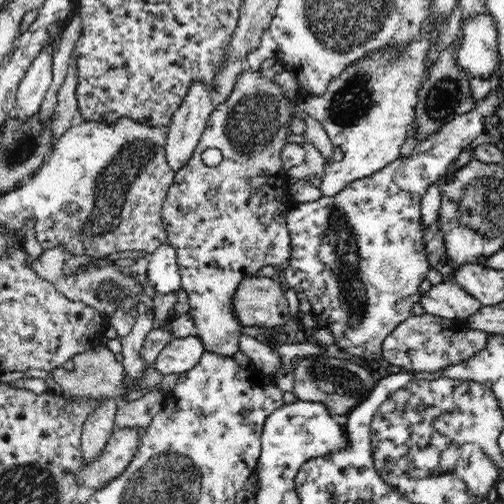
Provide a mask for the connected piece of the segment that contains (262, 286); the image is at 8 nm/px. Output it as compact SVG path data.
M246 276L238 285L232 303L243 326L275 327L291 319L282 286L272 277Z

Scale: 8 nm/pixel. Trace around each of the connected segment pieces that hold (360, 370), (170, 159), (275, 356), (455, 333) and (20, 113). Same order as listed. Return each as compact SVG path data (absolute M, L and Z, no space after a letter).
M329 352L322 357L296 358L292 362L295 376L293 393L303 401L322 401L330 413L344 415L356 408L366 396L370 396L377 380L361 365L348 358L336 358Z
M195 81L166 128L166 162L175 173L192 159L210 114L215 110L209 94L204 83Z
M246 334L240 336L238 349L251 360L251 364L256 365L268 375L278 376L281 358L277 350Z
M428 313L412 315L386 336L382 353L386 361L406 371L436 372L452 364L460 364L472 359L488 344L489 335L491 334L466 327L464 321L432 316Z
M52 39L47 46L42 48L19 83L13 114L23 124L28 122L34 114L39 113L44 95L53 80L52 63L55 42L56 40Z

